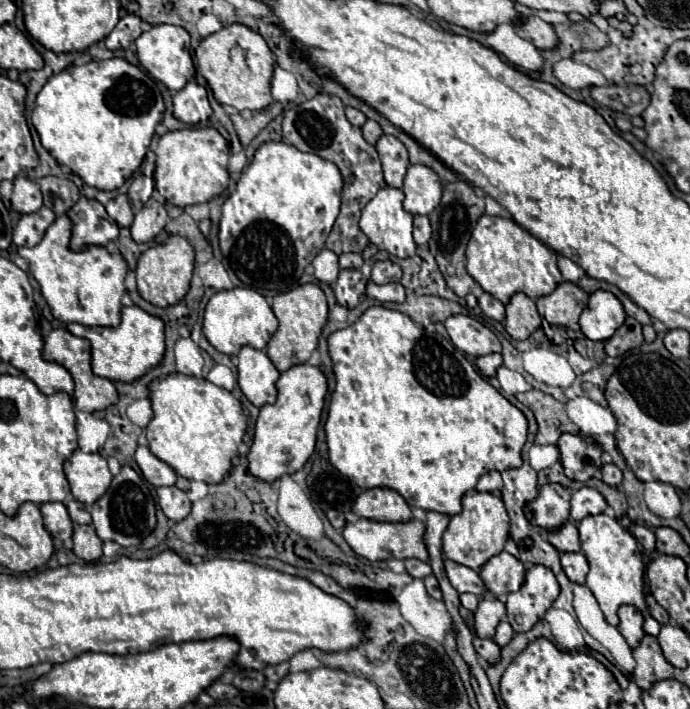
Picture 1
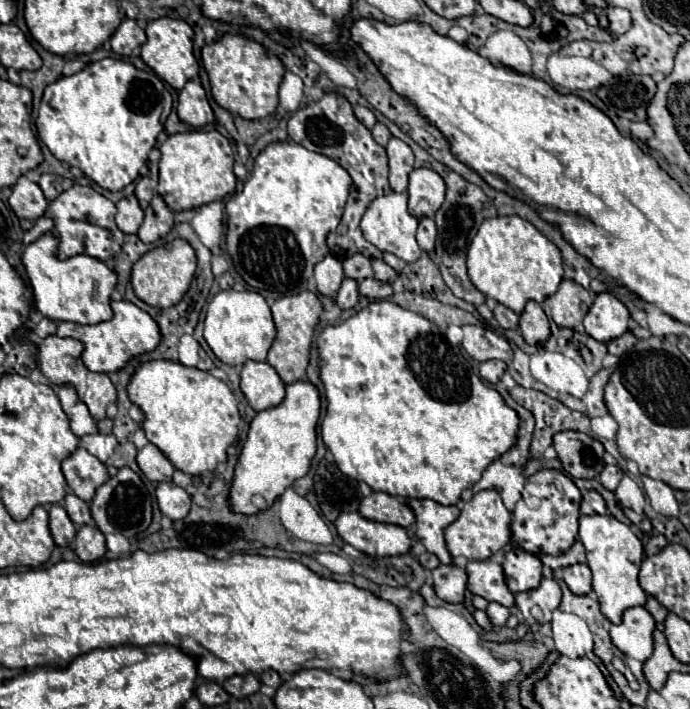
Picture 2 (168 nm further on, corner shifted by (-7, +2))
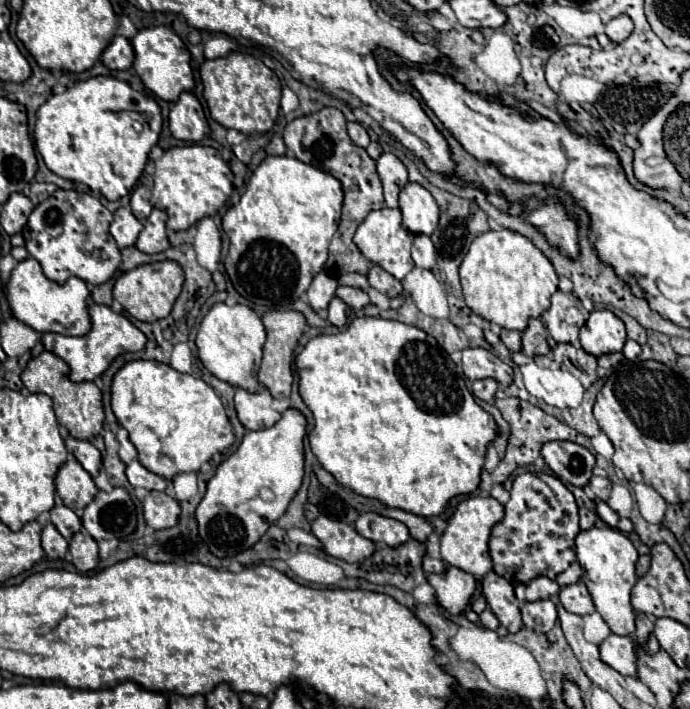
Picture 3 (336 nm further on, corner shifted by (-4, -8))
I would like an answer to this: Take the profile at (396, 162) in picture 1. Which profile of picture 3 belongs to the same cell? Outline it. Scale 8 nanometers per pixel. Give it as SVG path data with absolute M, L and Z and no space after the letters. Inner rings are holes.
M382 153L376 161L376 171L384 185L386 207L398 207L398 193L408 183L408 171L404 163L392 153Z

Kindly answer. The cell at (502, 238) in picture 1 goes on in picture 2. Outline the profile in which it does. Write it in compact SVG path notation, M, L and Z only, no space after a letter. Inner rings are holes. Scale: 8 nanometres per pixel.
M509 215L483 221L467 255L467 271L471 283L487 297L521 313L529 299L543 303L563 281L561 251L541 235L529 221Z

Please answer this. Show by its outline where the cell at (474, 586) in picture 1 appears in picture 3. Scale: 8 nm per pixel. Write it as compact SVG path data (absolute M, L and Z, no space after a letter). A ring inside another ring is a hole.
M494 571L484 577L482 587L490 609L500 619L500 625L504 625L508 633L518 633L524 623L520 617L520 601L514 593L514 587L506 579L500 579Z

